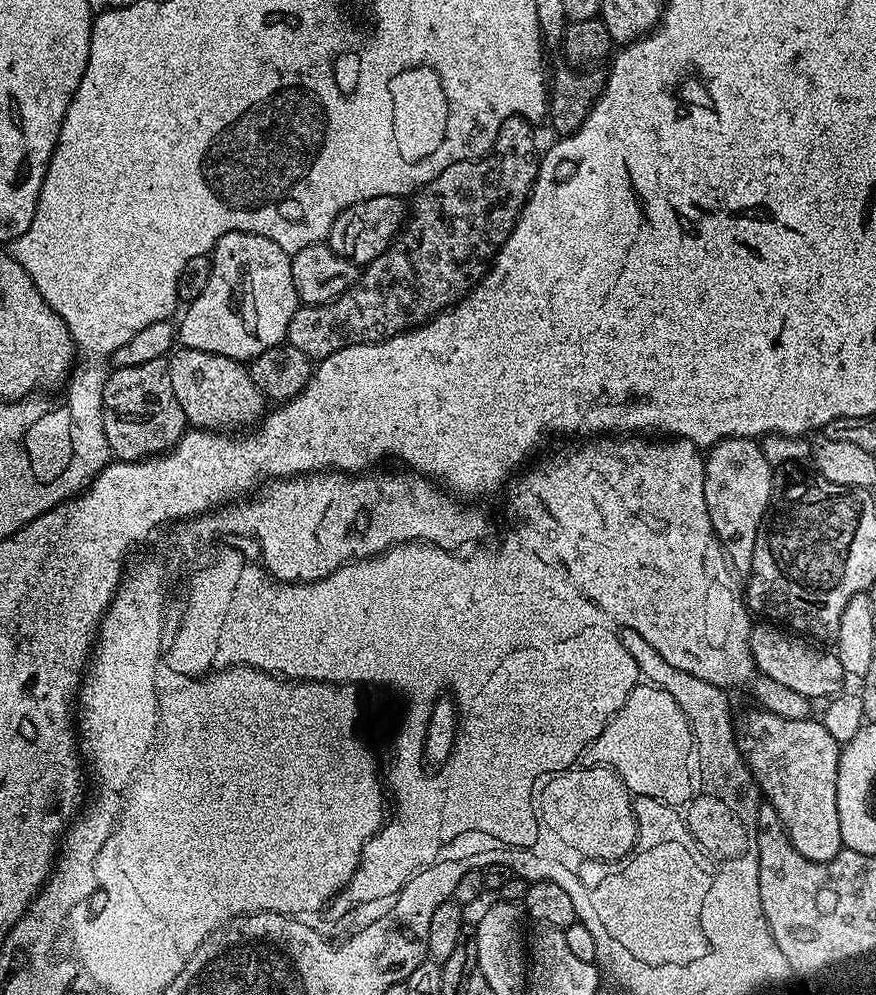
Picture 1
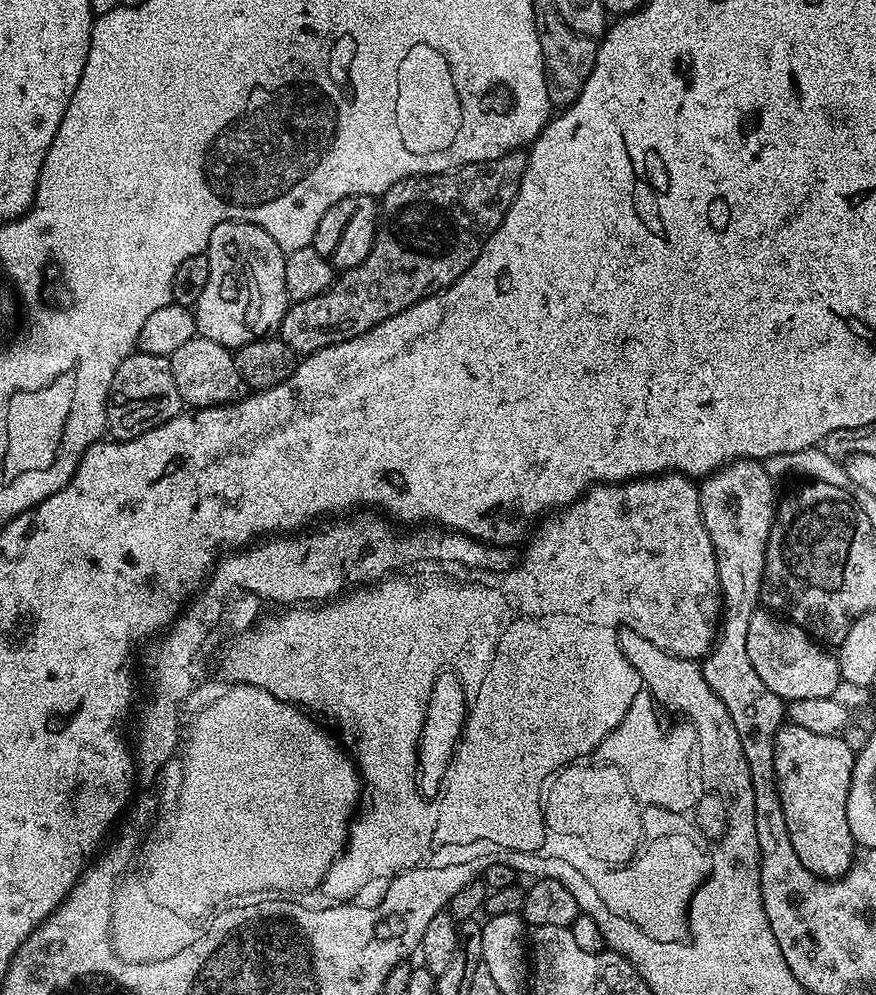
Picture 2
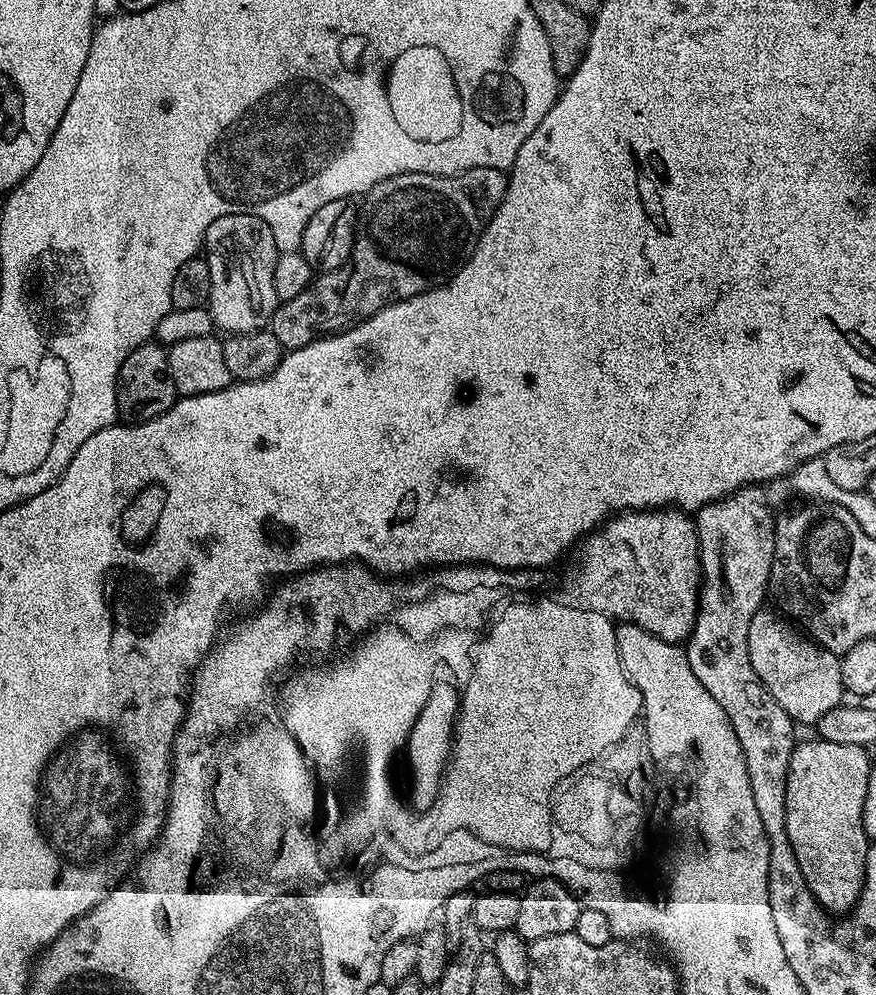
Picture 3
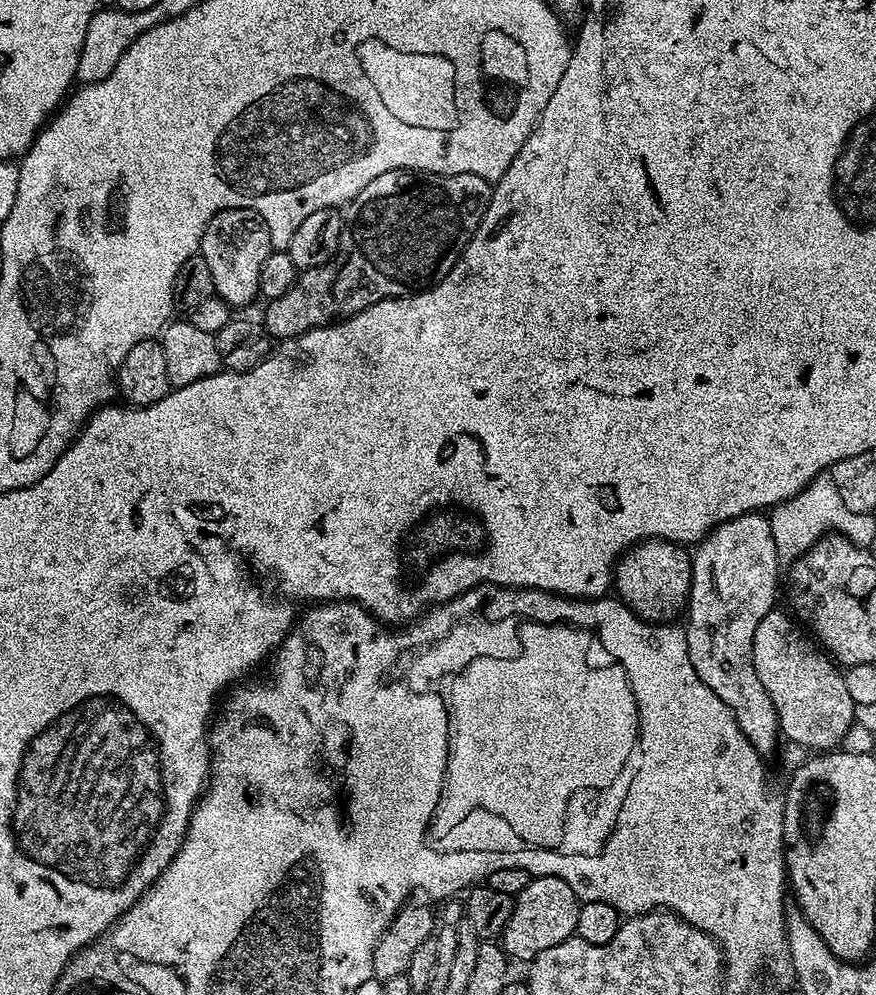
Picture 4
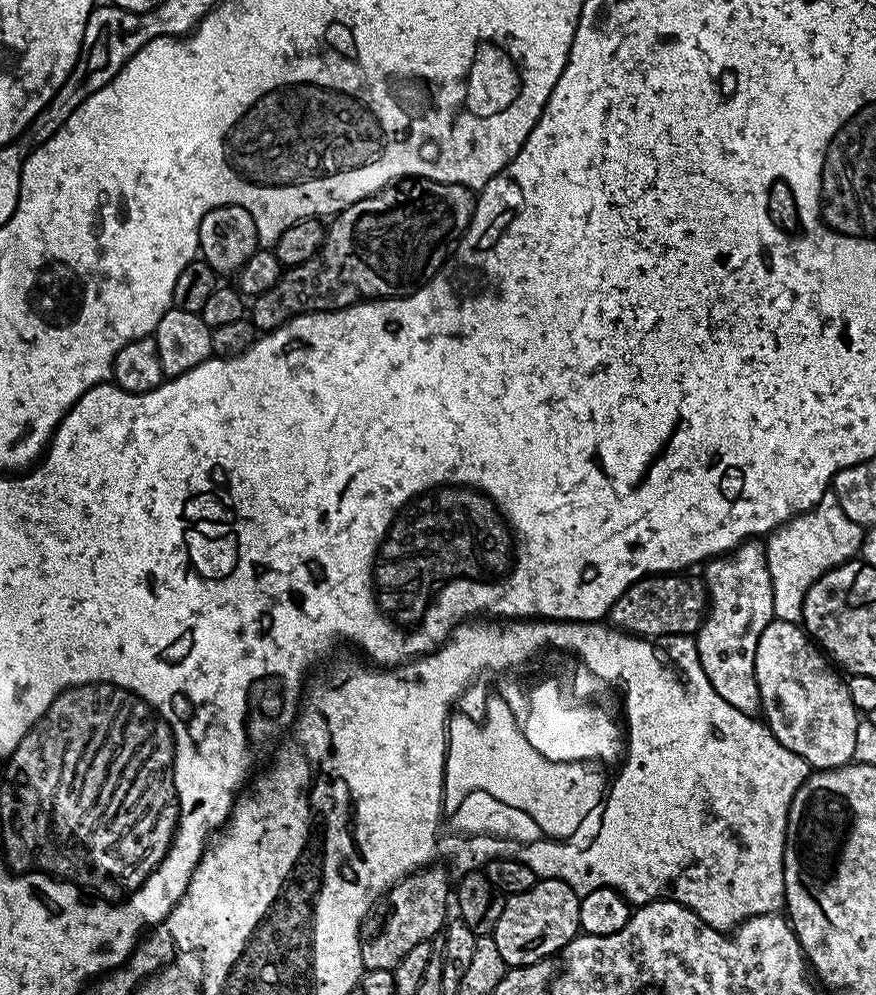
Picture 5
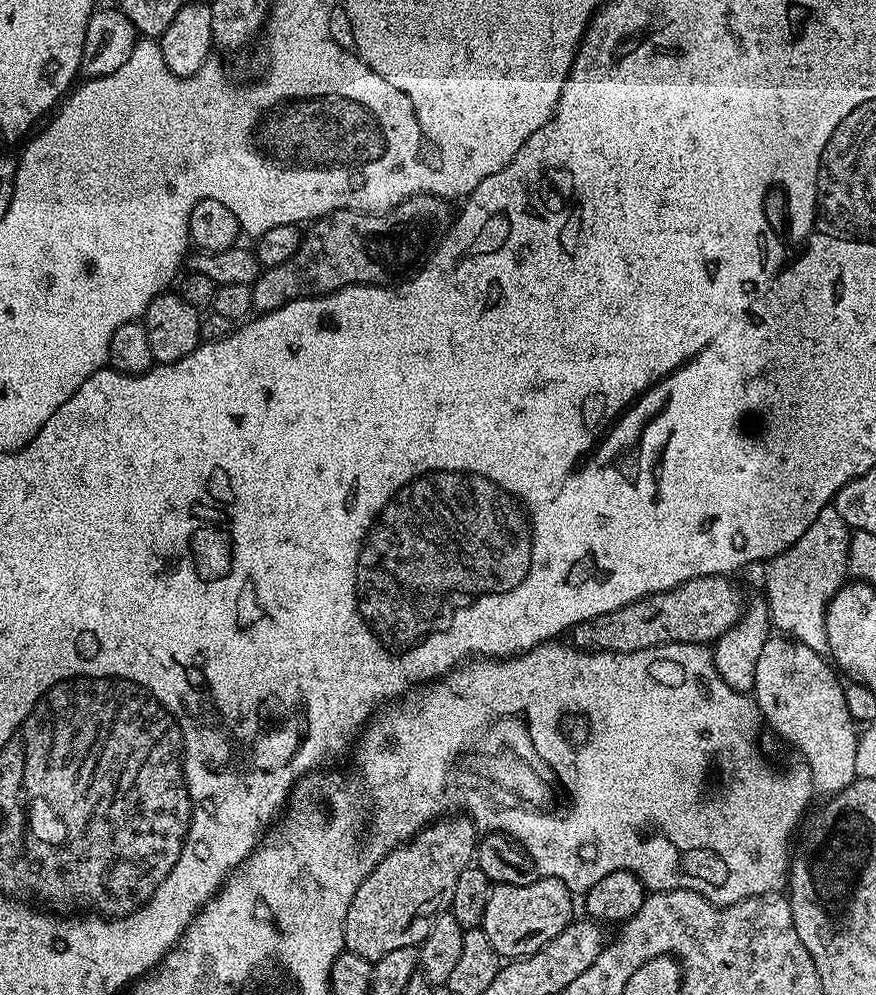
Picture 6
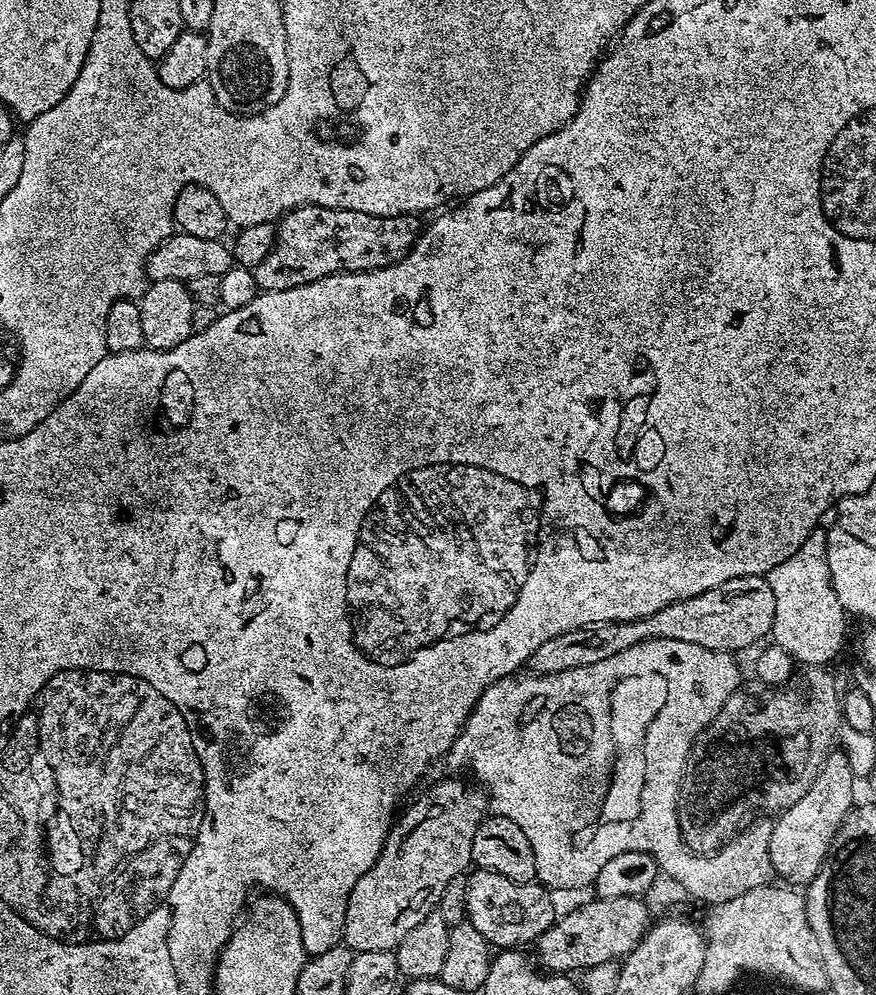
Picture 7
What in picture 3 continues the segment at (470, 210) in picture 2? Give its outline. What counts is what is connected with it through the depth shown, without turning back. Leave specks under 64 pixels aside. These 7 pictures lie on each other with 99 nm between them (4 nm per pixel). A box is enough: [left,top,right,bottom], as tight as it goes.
[270,168,508,350]

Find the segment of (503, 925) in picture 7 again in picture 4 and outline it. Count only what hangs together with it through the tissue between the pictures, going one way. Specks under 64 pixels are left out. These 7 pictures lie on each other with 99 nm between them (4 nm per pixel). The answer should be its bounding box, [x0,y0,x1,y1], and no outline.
[502,877,580,961]

